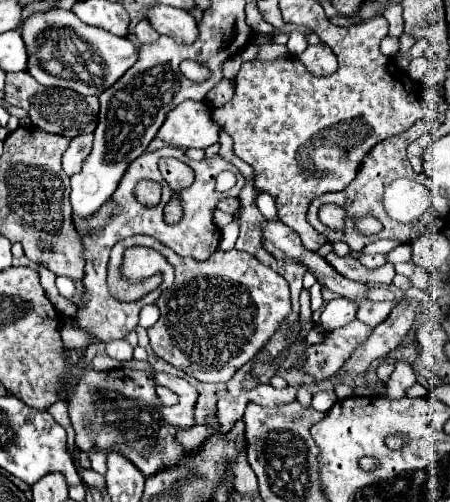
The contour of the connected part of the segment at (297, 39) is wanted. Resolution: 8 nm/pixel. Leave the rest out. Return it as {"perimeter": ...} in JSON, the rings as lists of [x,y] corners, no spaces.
{"perimeter":[[[291,30],[289,32],[289,42],[287,42],[287,48],[291,50],[293,56],[299,56],[305,48],[307,48],[307,38],[301,30]]]}

